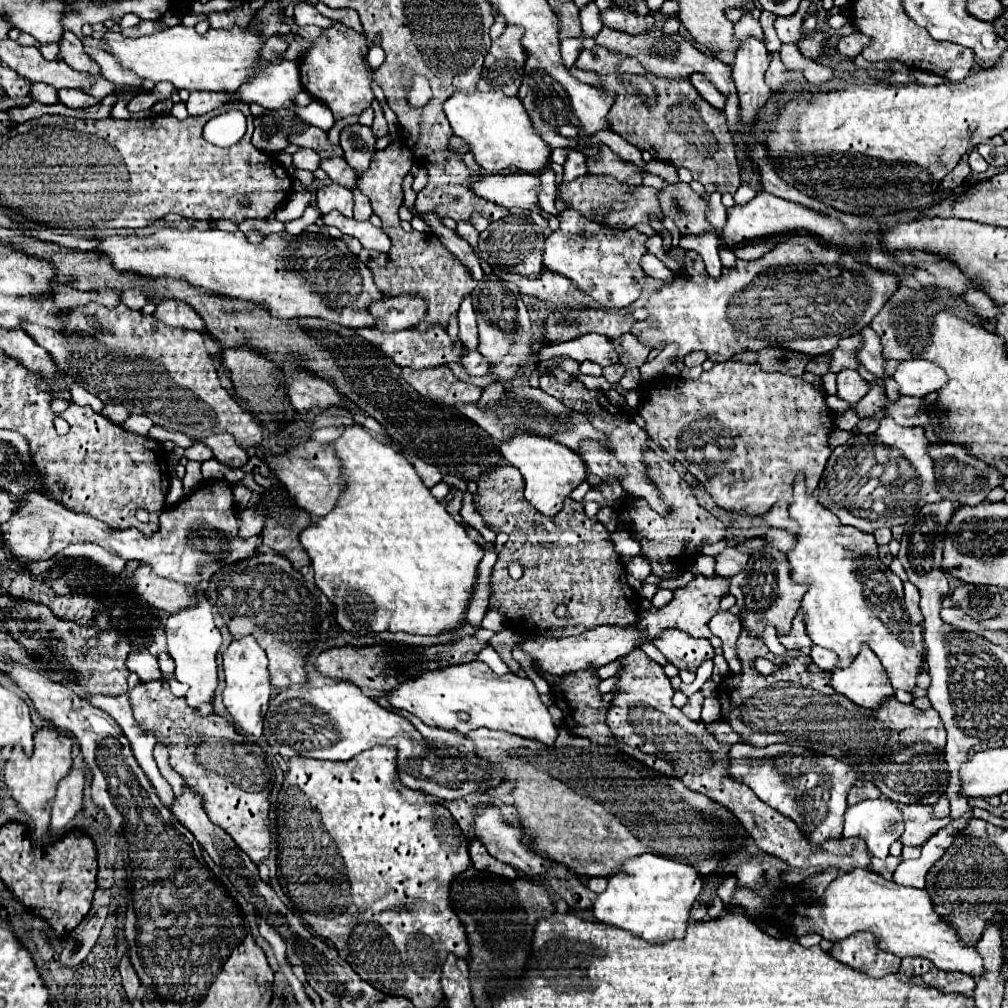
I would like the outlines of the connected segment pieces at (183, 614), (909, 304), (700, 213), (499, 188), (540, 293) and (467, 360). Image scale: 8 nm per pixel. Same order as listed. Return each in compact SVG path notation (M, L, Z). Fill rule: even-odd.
M200 593L200 603L190 609L182 609L176 615L170 615L164 619L166 627L166 641L168 641L168 653L176 661L176 679L182 683L188 683L186 701L192 709L200 711L202 705L212 705L214 691L218 687L218 669L216 669L216 651L222 643L222 635L214 625L212 617L212 605L208 599Z
M900 287L882 307L882 311L872 319L870 327L876 331L880 337L880 343L884 347L882 355L886 359L914 359L914 349L924 347L928 339L932 337L932 321L938 309L948 309L950 313L958 315L960 319L966 319L968 323L982 327L984 317L978 317L972 305L964 301L962 295L954 295L950 289L940 289L940 287L924 287L924 289L910 289L910 287Z
M668 185L658 193L664 217L670 217L680 227L682 235L698 235L710 229L706 221L706 201L698 197L690 185Z
M514 173L514 175L488 175L488 177L476 177L472 183L474 193L480 197L504 205L504 207L520 207L528 211L540 213L544 219L550 217L540 203L538 203L538 191L540 191L540 179L538 175L530 173Z
M546 267L542 269L540 277L536 277L536 279L516 277L516 281L518 281L520 291L524 295L534 295L534 297L540 297L540 299L550 301L550 303L556 303L558 299L562 299L570 287L570 279L548 271Z
M476 349L470 351L468 355L464 355L460 363L464 365L464 369L466 369L470 375L482 377L482 375L488 375L488 373L490 373L490 363L488 363Z

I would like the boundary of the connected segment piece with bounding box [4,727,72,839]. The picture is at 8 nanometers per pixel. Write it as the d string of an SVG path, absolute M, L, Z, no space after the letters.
M42 727L34 733L34 753L32 755L26 755L22 751L20 745L16 745L12 749L12 755L6 763L6 773L4 773L4 779L6 779L6 785L12 793L12 797L16 799L16 803L20 805L22 811L26 811L34 825L36 825L36 839L42 839L46 833L48 833L48 827L50 827L50 803L54 803L54 793L56 793L56 787L58 787L58 781L70 771L72 767L72 757L70 757L70 751L72 751L72 739L56 729L48 729L48 727Z

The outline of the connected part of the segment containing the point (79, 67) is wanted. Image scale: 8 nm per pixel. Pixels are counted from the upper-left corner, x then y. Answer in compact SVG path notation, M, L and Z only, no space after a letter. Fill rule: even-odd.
M66 31L62 41L60 41L60 55L64 59L66 65L70 65L74 71L80 71L80 73L88 73L90 79L96 79L100 73L100 67L96 61L92 61L86 53L84 53L84 47L82 47L82 41Z

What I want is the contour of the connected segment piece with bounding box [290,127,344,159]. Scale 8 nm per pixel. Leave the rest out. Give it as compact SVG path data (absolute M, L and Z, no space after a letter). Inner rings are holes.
M308 127L304 129L302 135L292 135L290 141L300 147L312 147L320 159L330 159L330 157L344 157L342 149L338 145L332 145L328 139L328 133L318 129L318 127Z

